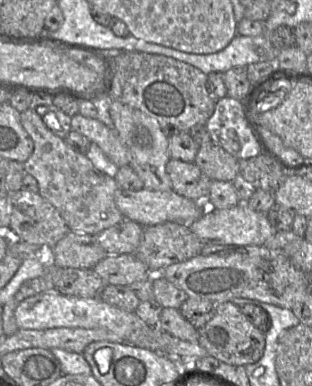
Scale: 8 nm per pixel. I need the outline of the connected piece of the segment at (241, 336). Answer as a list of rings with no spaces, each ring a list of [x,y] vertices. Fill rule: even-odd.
[[[231,301],[216,304],[214,316],[198,329],[198,343],[219,362],[247,365],[257,362],[263,354],[265,335]]]

